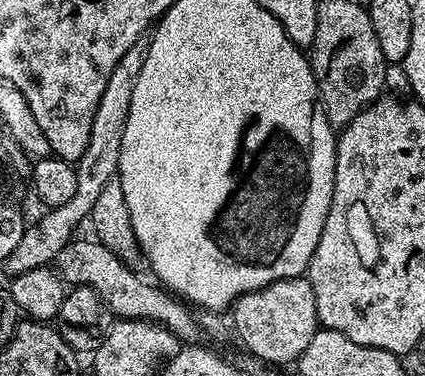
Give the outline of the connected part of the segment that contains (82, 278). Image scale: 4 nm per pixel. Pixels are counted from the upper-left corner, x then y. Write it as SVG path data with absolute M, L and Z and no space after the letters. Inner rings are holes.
M74 238L70 241L54 261L55 271L60 273L65 285L92 288L99 293L99 303L103 306L105 304L113 312L113 317L122 320L149 320L151 324L163 324L171 336L175 336L188 346L199 341L196 339L202 336L200 323L185 303L179 302L155 283L147 284L138 273L127 268L129 265L117 253L112 252L98 239L80 239Z

